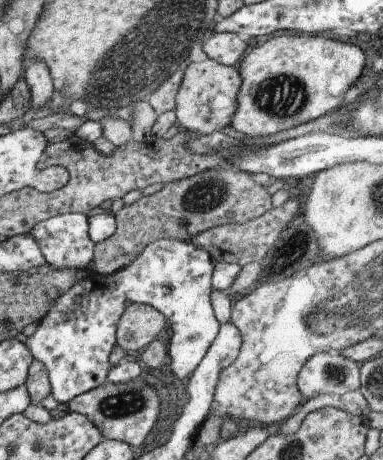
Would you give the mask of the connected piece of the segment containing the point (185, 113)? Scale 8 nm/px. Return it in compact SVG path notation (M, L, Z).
M205 57L201 62L186 65L181 86L176 96L176 120L180 127L199 134L210 135L231 124L237 110L237 96L242 78L235 67L223 65Z

